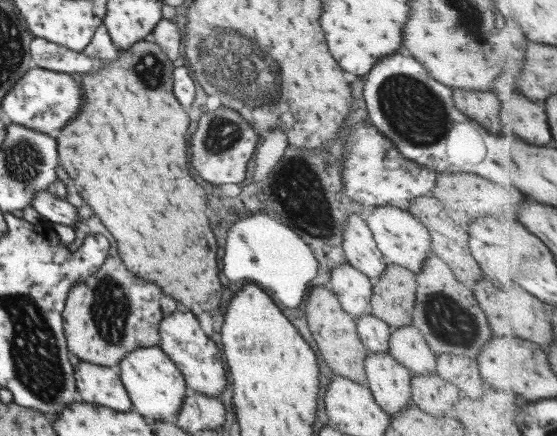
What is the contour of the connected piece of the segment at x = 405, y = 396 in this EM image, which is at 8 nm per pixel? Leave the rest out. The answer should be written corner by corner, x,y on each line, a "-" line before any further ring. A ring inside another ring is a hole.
368,352
364,374
374,402
384,412
398,414
411,403
411,372
397,364
387,353

